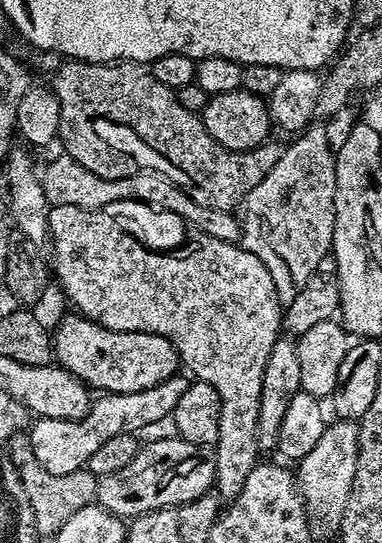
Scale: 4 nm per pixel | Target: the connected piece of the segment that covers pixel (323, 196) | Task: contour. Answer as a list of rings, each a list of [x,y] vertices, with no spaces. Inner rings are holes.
[[[313,124],[297,138],[300,138],[297,142],[283,147],[278,164],[266,172],[266,180],[262,180],[258,188],[250,188],[238,207],[239,245],[266,264],[270,278],[274,280],[274,288],[284,304],[292,302],[294,296],[306,288],[306,280],[310,280],[321,260],[329,257],[336,215],[336,155],[328,142],[327,125]]]

